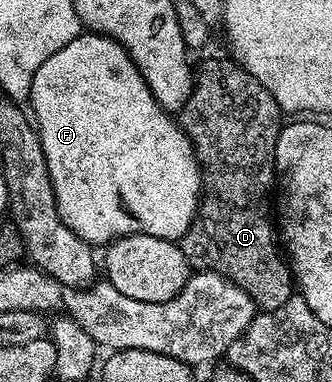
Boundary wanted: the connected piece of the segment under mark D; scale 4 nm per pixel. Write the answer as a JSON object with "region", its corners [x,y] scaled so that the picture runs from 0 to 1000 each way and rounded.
{"region":[[[687,157],[630,160],[590,183],[581,236],[539,298],[539,338],[581,380],[581,408],[605,437],[608,482],[605,531],[581,592],[545,618],[539,639],[584,707],[681,725],[762,785],[777,812],[807,814],[852,804],[864,783],[889,775],[883,709],[840,649],[840,631],[822,623],[828,579],[810,571],[810,492],[828,484],[822,390],[846,348],[852,291],[780,207],[729,181],[711,157]]]}

